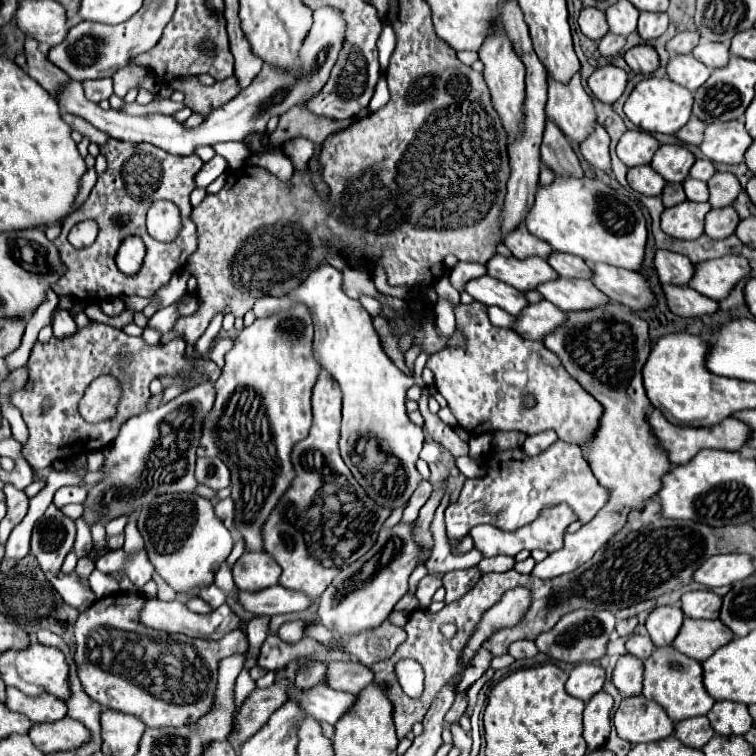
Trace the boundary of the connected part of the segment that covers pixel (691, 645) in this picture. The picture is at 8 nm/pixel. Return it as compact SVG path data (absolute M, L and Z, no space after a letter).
M684 619L684 625L676 639L672 641L672 647L676 647L680 653L684 653L690 659L706 661L716 649L732 641L732 631L716 621L700 621L700 619Z

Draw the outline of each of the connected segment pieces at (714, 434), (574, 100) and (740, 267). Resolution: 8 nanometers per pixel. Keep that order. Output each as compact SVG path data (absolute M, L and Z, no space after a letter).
M658 409L652 411L652 415L648 417L648 423L652 425L656 437L660 439L662 447L670 453L670 461L674 465L684 465L688 463L698 451L702 449L724 449L724 451L740 451L746 441L750 439L750 427L746 423L742 423L740 419L734 419L734 417L728 417L724 419L724 423L718 423L716 427L710 427L710 429L696 429L696 427L682 427L682 425L672 425Z
M574 75L568 85L548 79L546 115L574 143L582 143L594 131L598 117L590 95L580 85L580 75Z
M726 255L696 265L696 275L692 277L690 287L714 301L720 301L734 289L738 281L748 277L750 271L748 259L740 255Z

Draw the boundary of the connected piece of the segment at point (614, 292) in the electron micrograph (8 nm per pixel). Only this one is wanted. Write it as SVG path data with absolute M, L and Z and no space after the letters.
M604 263L592 265L592 271L592 283L612 301L622 303L632 311L656 307L656 295L652 293L650 283L640 273L632 273L628 269L618 269Z

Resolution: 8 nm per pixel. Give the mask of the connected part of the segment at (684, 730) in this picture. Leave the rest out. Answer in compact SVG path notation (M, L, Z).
M692 717L676 723L674 735L688 747L702 749L710 737L714 737L714 729L710 727L710 721L706 717Z

